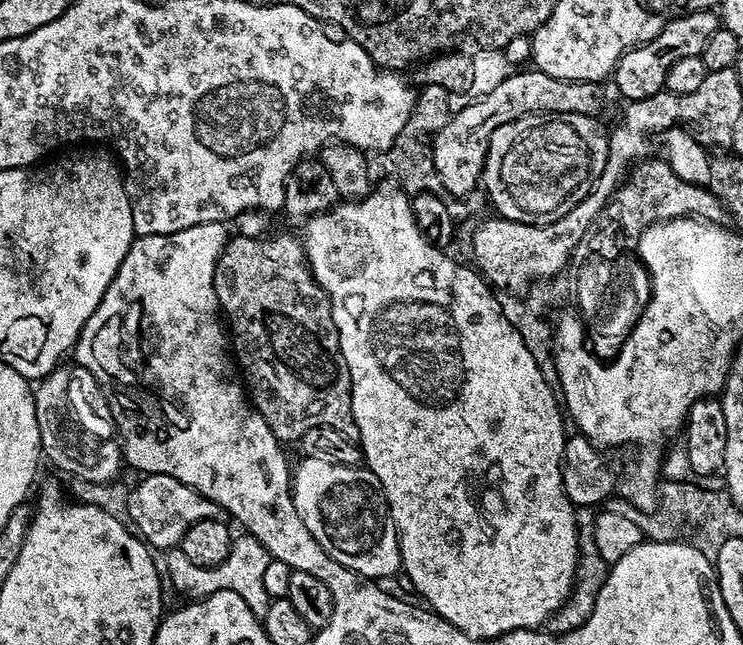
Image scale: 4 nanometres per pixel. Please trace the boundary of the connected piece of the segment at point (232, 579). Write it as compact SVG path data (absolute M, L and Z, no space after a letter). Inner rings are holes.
M239 535L232 543L230 554L216 567L197 566L178 548L169 549L166 560L170 572L169 585L181 597L190 600L203 599L210 593L217 593L218 590L230 590L242 597L257 619L262 620L264 618L268 609L269 597L266 594L263 579L264 571L271 560L271 556L265 547L252 536Z

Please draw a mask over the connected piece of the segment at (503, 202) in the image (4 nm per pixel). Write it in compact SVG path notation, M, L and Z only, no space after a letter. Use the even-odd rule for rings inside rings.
M546 112L523 116L506 126L498 126L498 130L494 130L488 140L488 157L482 177L482 188L488 191L493 206L500 211L497 213L505 220L523 224L552 224L557 218L557 212L573 199L572 192L579 193L580 184L589 183L590 146L582 146L584 139L583 135L574 136L568 124L546 122Z

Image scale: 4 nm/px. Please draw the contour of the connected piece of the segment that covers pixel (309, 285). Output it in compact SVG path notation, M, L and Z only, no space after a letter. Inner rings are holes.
M239 234L233 235L229 239L228 243L224 245L224 252L218 258L216 263L216 269L214 270L214 290L216 291L216 297L220 303L220 310L223 319L226 321L227 327L230 329L230 348L234 353L234 359L238 365L238 371L242 377L243 383L246 385L246 391L251 399L252 407L258 410L258 414L262 414L262 418L266 418L266 426L270 426L270 430L275 434L277 440L281 442L287 442L287 440L292 440L292 442L299 441L300 437L304 432L310 430L311 427L333 427L334 430L338 430L343 434L346 439L352 441L359 441L360 431L358 426L354 422L354 414L352 413L352 383L350 382L350 370L346 366L346 358L342 358L342 350L340 349L340 339L338 338L338 330L334 326L334 314L332 313L332 299L329 298L324 293L324 288L318 281L312 277L312 270L308 266L308 257L304 254L304 245L299 239L296 240L292 236L276 236L273 240L268 240L269 238L257 238L255 236L242 236Z

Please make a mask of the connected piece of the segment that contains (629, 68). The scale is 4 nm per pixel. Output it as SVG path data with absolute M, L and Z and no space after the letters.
M705 10L691 12L679 16L676 20L669 20L667 26L650 42L639 44L632 48L616 64L614 81L616 88L624 95L625 101L650 98L654 94L665 91L666 74L670 74L670 66L682 58L694 58L710 42L710 34L714 34L718 27L718 16L715 11Z

